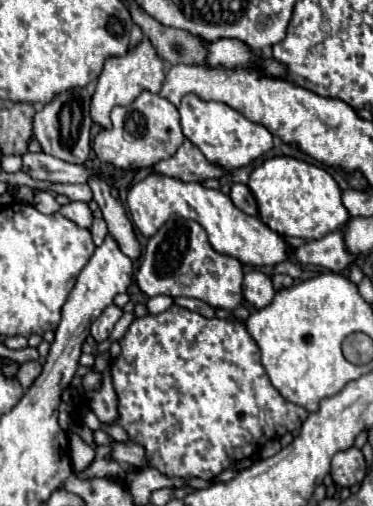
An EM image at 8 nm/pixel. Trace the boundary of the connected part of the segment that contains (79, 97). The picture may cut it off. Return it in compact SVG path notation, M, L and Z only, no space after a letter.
M73 88L57 94L33 116L33 136L45 154L71 164L85 164L91 152L91 94L87 88Z

